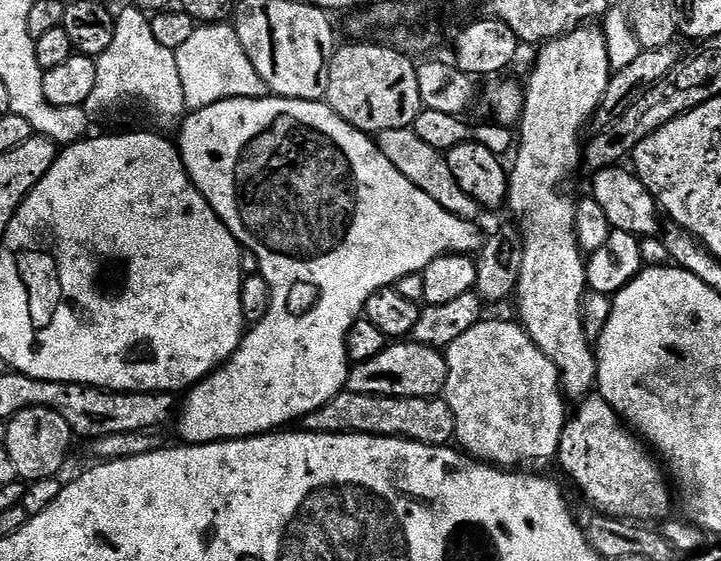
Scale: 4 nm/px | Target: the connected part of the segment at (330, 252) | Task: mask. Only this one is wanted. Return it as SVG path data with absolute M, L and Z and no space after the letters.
M271 94L254 98L234 98L233 100L219 100L205 108L197 108L189 111L183 117L180 128L180 140L178 147L180 157L184 163L188 177L192 185L200 191L210 202L210 206L218 214L218 218L232 231L232 236L245 248L254 251L260 263L259 275L266 278L266 282L272 287L272 302L266 318L262 322L251 325L245 331L244 341L227 364L211 372L206 379L192 385L188 396L188 409L181 411L180 436L185 445L190 444L214 444L218 440L243 440L250 436L262 436L269 432L283 429L291 420L303 421L311 412L317 412L326 402L330 402L339 392L345 391L350 361L348 358L348 332L354 326L354 322L361 319L364 307L374 294L383 288L396 285L406 274L415 272L423 273L434 258L449 254L476 254L484 247L485 233L480 233L480 224L471 220L463 220L438 206L430 194L422 194L406 174L402 174L382 154L382 150L376 146L376 141L369 133L360 132L350 122L346 122L328 105L327 102L318 100L291 100Z

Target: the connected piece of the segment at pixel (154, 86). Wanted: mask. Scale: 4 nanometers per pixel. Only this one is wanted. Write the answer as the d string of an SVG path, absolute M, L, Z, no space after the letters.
M134 4L117 13L114 40L105 54L97 57L96 69L98 70L97 81L91 96L84 103L85 110L90 118L96 114L118 110L133 100L140 100L150 108L162 120L179 121L186 113L187 106L184 98L184 88L180 81L180 71L177 64L176 51L166 48L154 35L151 17L137 8Z

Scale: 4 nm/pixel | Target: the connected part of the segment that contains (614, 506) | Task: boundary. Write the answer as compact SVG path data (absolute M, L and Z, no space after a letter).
M598 394L585 396L579 401L577 408L580 409L573 416L571 413L570 419L564 425L558 453L561 470L576 483L577 490L596 507L597 513L606 516L637 522L663 522L669 519L673 515L672 492L668 489L669 477L658 463L657 457L646 447L645 441Z

